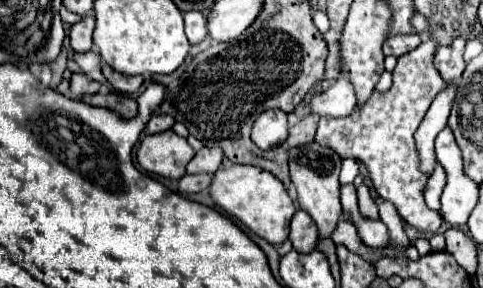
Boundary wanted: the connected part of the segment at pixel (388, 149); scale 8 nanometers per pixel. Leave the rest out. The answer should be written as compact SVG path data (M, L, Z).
M425 39L417 49L401 55L393 69L393 85L389 91L375 91L369 101L349 117L319 119L315 135L319 145L333 147L343 159L359 159L367 167L369 179L379 197L391 201L397 207L397 213L421 233L435 233L443 223L443 217L425 205L423 191L427 177L419 171L419 155L413 141L413 133L423 121L433 99L449 87L433 65L435 49L437 43L433 39Z

